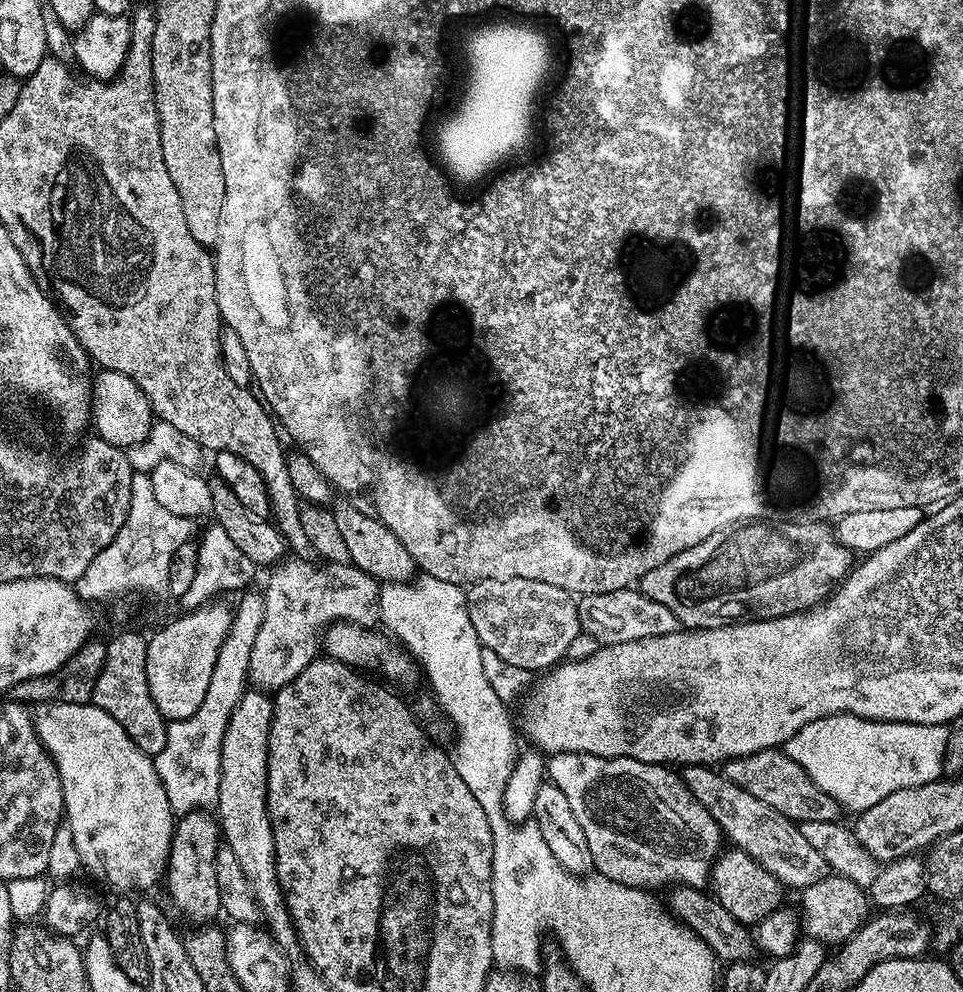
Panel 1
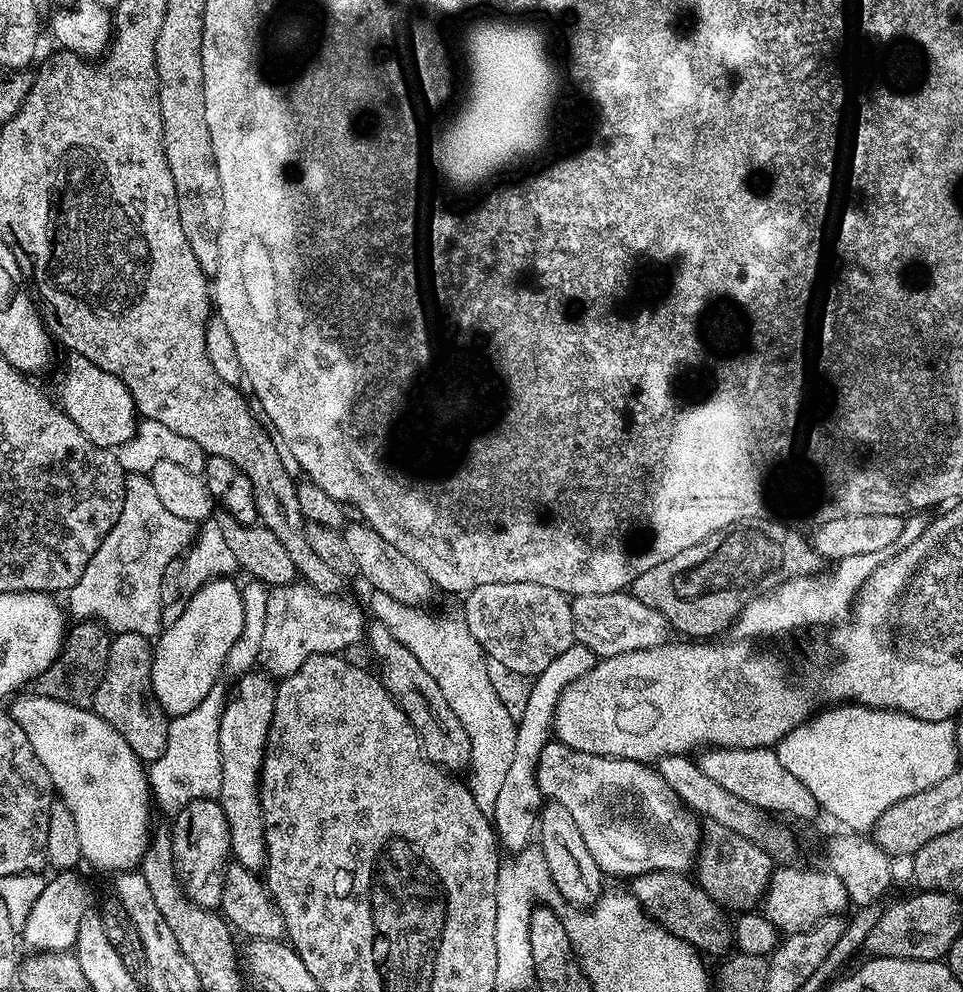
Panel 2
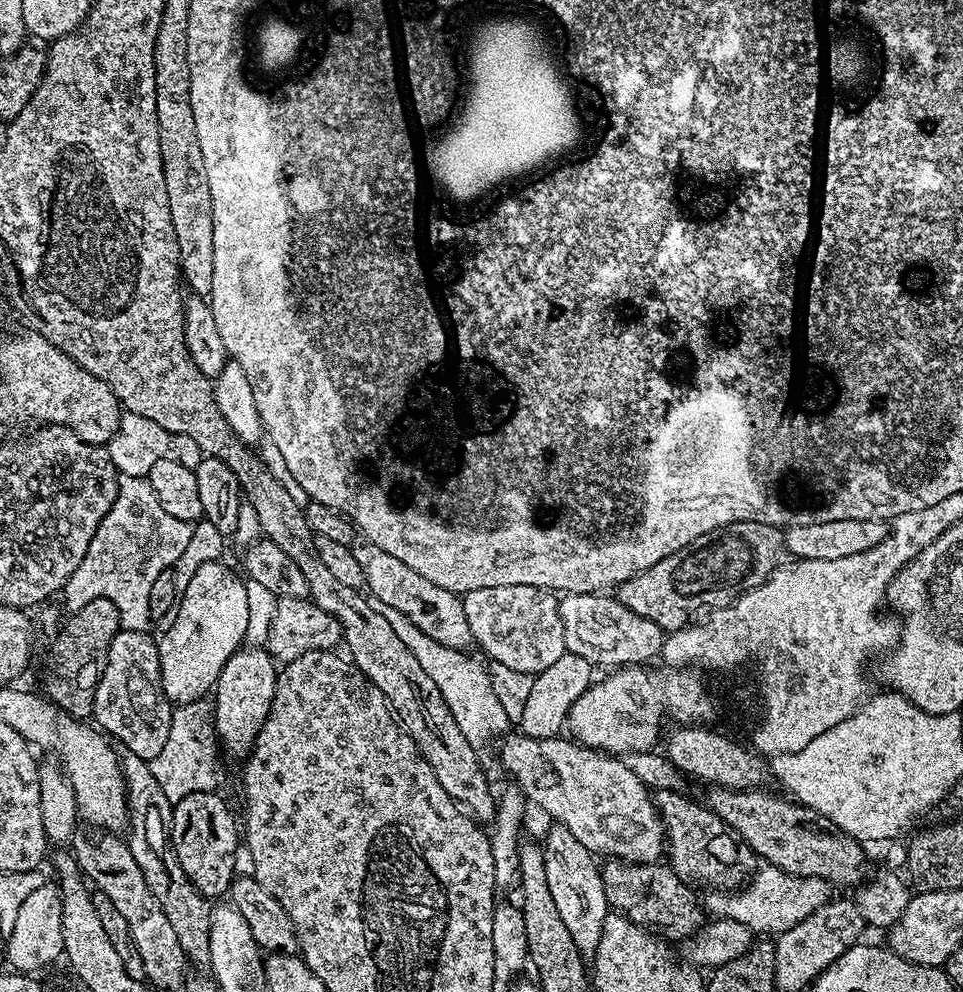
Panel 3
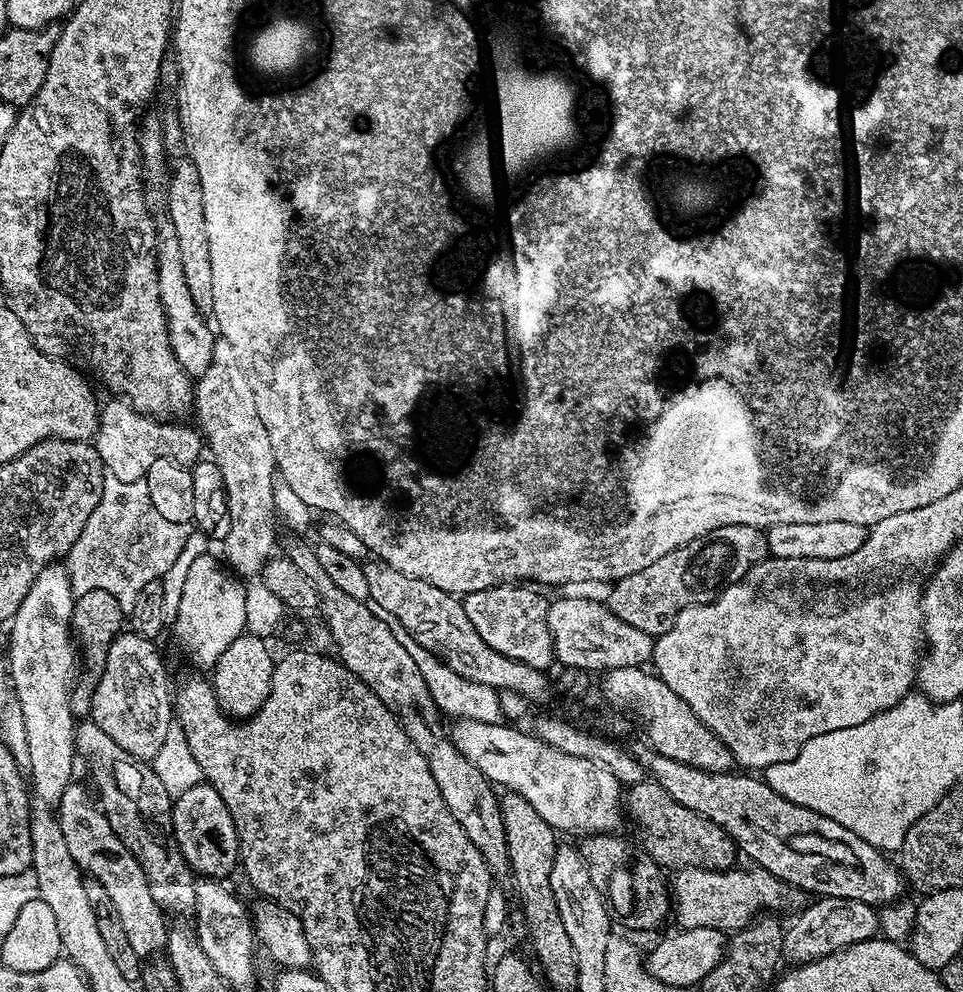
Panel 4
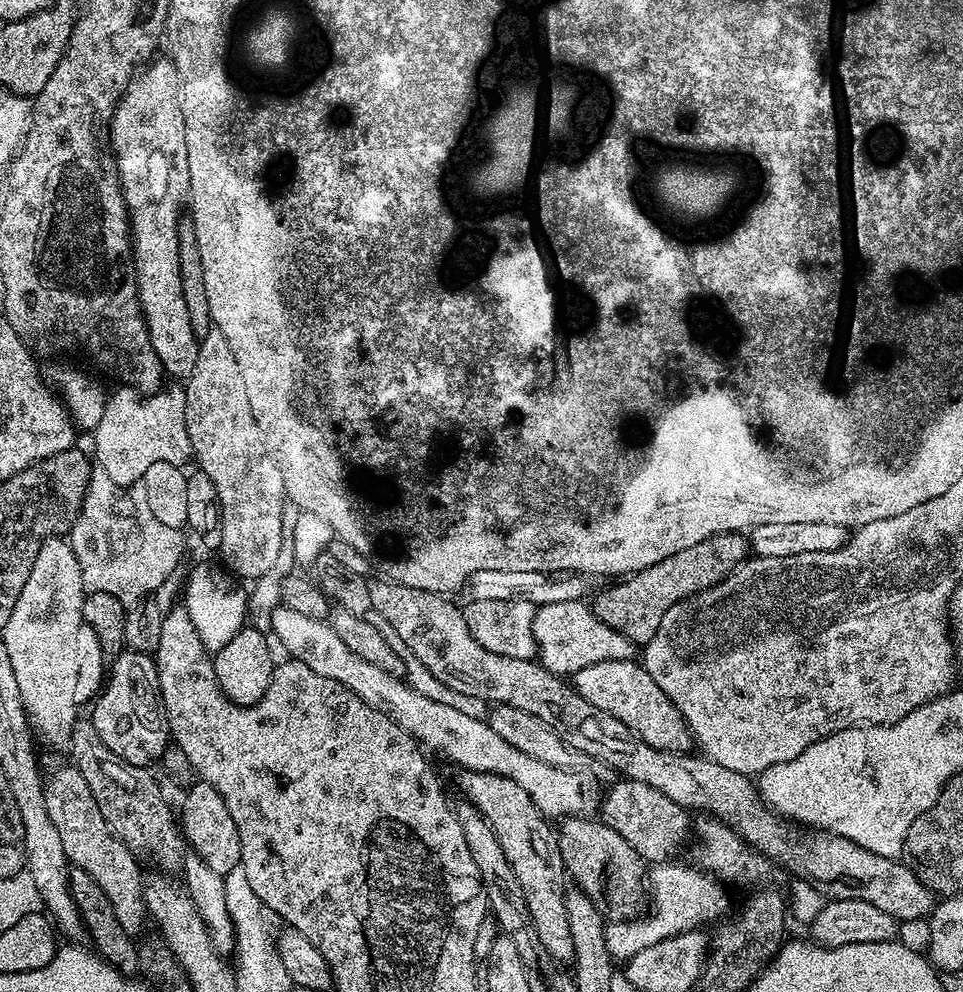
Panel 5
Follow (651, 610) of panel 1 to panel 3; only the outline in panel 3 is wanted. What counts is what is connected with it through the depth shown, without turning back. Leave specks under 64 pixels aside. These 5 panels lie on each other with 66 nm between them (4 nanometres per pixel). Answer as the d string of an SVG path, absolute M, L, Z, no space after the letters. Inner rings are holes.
M573 592L559 603L567 651L588 659L594 666L605 664L608 670L644 666L664 651L664 629L650 622L650 618L634 614L615 595Z

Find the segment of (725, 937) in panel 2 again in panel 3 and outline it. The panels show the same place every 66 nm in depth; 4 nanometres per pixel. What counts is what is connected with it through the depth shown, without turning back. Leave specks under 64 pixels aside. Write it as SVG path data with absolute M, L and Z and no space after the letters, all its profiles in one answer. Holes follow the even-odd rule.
M612 858L601 867L600 877L606 890L608 907L613 913L625 916L639 928L645 928L647 932L665 941L683 942L696 935L706 923L705 909L698 896L696 900L695 894L691 892L693 889L689 881L677 874L667 863L630 864Z

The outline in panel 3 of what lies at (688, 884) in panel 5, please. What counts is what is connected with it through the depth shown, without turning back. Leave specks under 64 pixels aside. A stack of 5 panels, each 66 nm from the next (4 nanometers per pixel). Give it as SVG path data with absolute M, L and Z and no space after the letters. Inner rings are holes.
M761 863L743 886L732 890L712 890L702 904L713 917L742 922L753 934L779 934L802 922L830 899L828 881L817 876L795 876L773 864Z

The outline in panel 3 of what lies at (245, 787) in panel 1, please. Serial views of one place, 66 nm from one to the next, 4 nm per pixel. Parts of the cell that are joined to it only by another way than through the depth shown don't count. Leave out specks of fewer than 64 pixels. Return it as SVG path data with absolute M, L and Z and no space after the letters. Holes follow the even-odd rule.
M241 646L222 666L222 674L218 674L214 689L214 707L211 709L215 725L215 739L219 741L232 756L243 757L252 751L258 734L270 714L270 706L274 702L277 661L273 660L267 647Z

